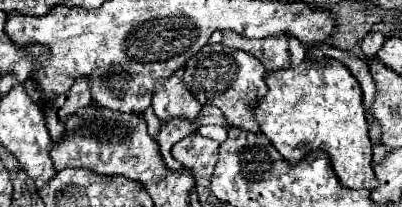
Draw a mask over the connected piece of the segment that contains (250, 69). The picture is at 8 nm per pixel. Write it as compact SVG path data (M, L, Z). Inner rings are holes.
M207 44L193 58L189 58L189 62L183 68L183 80L187 88L197 96L197 100L201 104L217 106L223 112L229 126L241 128L245 132L259 132L253 112L257 108L257 102L267 94L265 74L267 70L265 66L261 66L261 62L257 62L257 58L243 50L225 48L221 44Z

